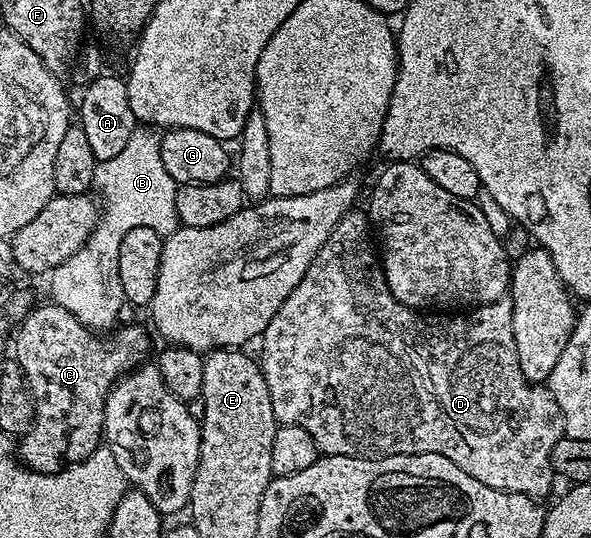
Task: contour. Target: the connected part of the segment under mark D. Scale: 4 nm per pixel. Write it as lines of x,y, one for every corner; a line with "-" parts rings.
352,209
339,218
329,241
313,257
305,277
285,297
281,309
269,321
261,336
263,359
261,366
265,385
269,385
269,401
273,401
273,413
280,424
301,425
317,445
323,455
357,455
378,457
381,455
420,455
421,453
441,453
449,457
457,469
465,469
469,477
477,477
481,485
501,489
509,493
523,493
531,499
546,500
551,491
551,482
557,479
551,468
550,458
553,447
565,436
561,405
553,397
550,386
528,383
525,373
521,373
521,361
517,361
517,341
513,341
513,301
509,297
484,307
470,308
466,313
424,313
422,310
406,307
389,289
383,276
383,264
373,242
373,227
366,210

